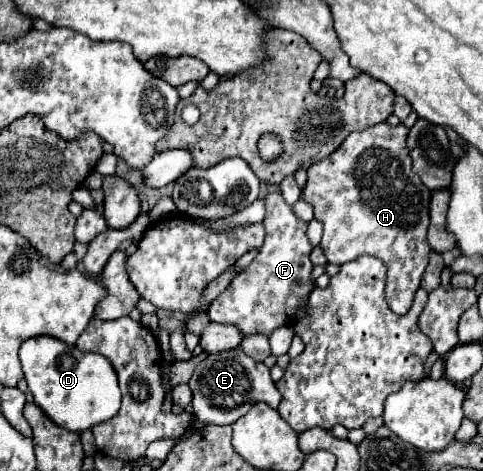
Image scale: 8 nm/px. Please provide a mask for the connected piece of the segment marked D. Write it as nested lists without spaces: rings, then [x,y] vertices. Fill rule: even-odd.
[[[32,337],[20,347],[20,363],[34,403],[60,427],[82,433],[102,421],[112,419],[120,409],[120,389],[110,359],[98,353],[78,351],[54,337]]]

